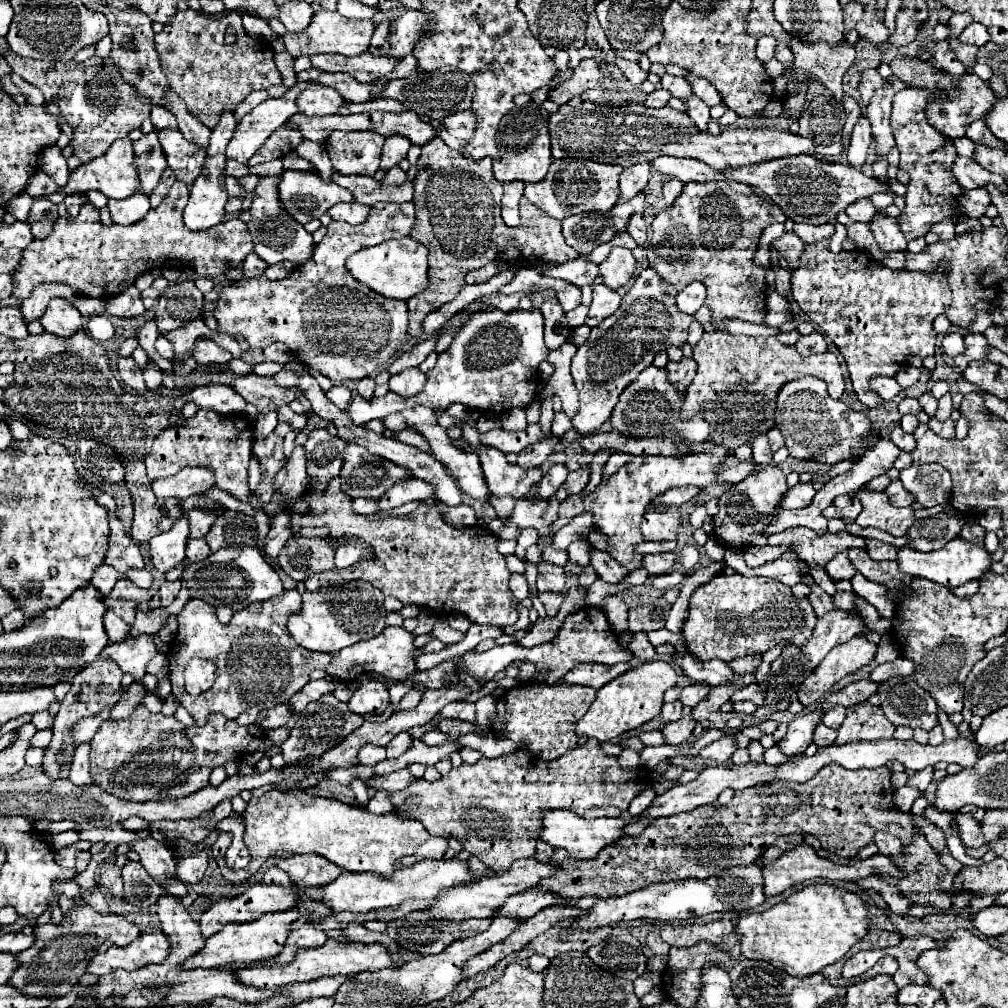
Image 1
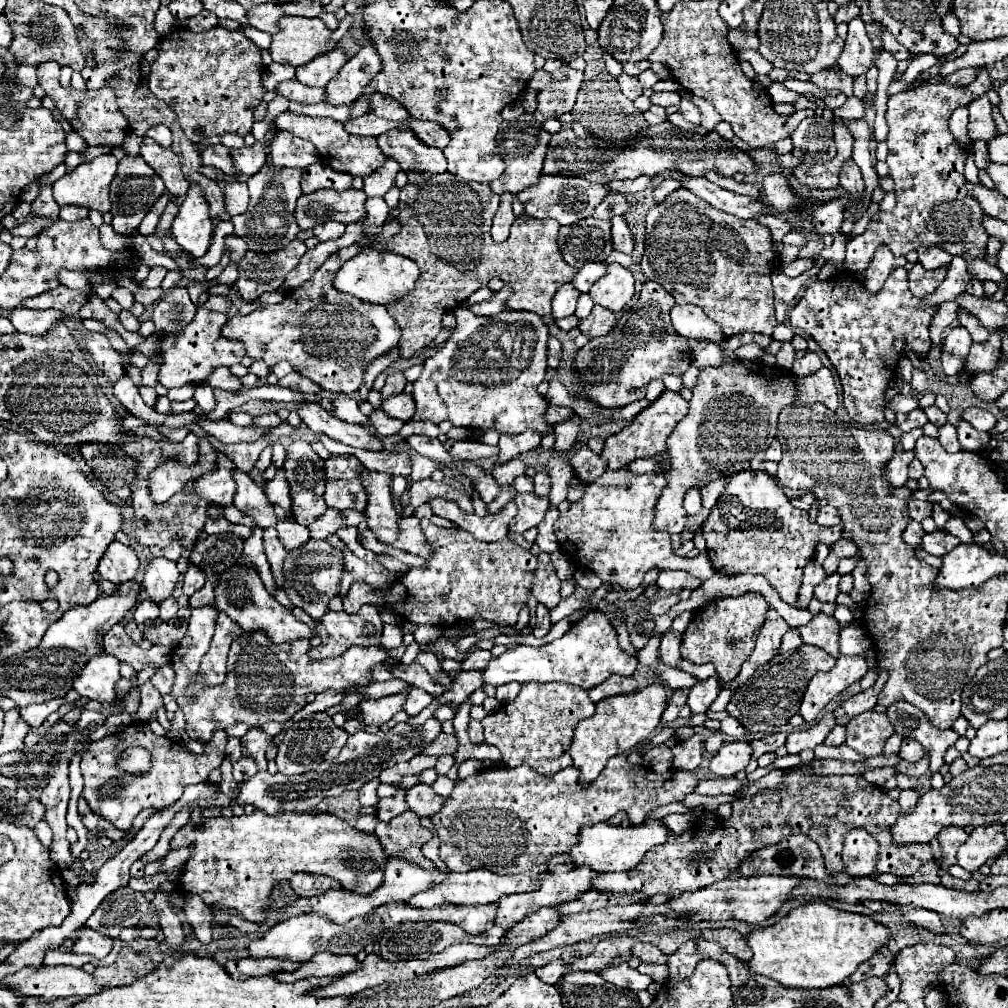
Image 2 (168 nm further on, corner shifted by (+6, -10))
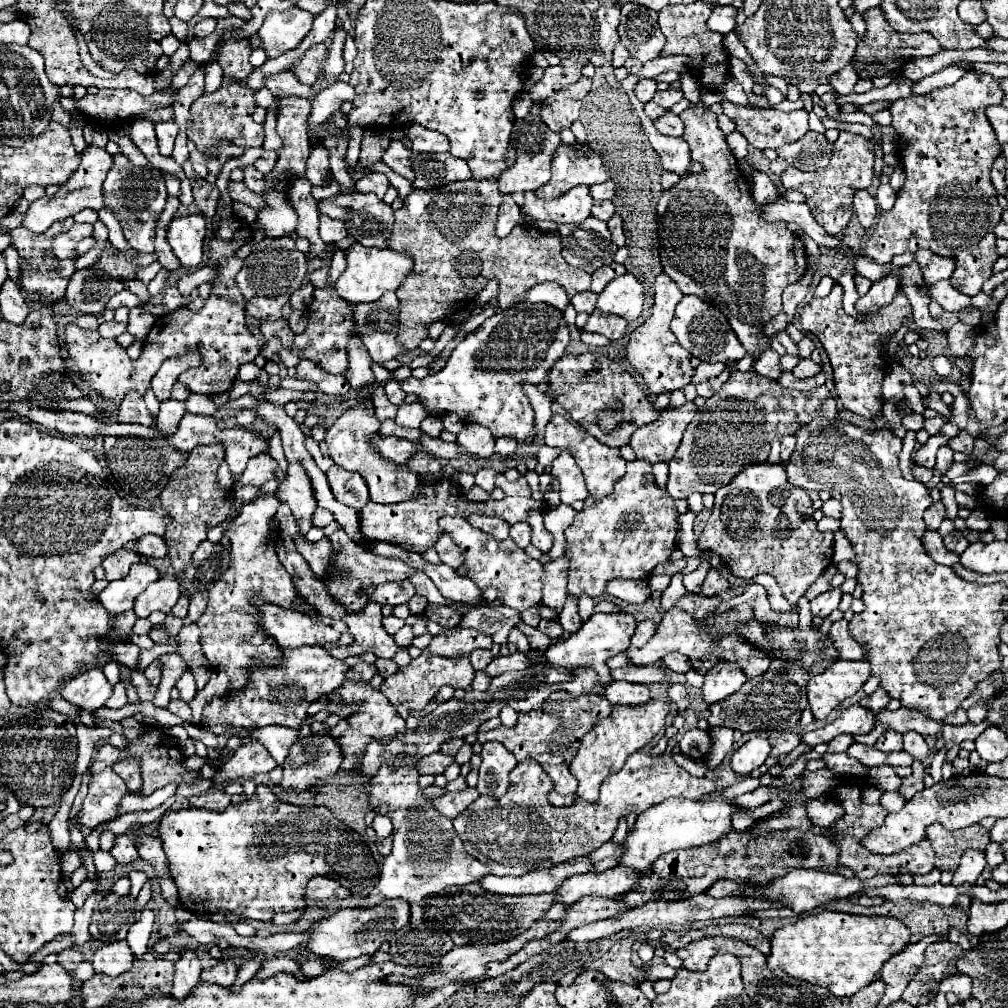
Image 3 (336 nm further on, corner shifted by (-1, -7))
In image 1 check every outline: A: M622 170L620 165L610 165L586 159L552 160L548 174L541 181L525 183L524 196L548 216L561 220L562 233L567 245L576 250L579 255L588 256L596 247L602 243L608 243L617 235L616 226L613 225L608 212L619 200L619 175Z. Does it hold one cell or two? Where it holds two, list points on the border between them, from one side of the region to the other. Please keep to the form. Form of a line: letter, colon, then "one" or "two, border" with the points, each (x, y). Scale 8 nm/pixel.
A: two, border (607, 213), (605, 211), (579, 212), (565, 216), (561, 220)

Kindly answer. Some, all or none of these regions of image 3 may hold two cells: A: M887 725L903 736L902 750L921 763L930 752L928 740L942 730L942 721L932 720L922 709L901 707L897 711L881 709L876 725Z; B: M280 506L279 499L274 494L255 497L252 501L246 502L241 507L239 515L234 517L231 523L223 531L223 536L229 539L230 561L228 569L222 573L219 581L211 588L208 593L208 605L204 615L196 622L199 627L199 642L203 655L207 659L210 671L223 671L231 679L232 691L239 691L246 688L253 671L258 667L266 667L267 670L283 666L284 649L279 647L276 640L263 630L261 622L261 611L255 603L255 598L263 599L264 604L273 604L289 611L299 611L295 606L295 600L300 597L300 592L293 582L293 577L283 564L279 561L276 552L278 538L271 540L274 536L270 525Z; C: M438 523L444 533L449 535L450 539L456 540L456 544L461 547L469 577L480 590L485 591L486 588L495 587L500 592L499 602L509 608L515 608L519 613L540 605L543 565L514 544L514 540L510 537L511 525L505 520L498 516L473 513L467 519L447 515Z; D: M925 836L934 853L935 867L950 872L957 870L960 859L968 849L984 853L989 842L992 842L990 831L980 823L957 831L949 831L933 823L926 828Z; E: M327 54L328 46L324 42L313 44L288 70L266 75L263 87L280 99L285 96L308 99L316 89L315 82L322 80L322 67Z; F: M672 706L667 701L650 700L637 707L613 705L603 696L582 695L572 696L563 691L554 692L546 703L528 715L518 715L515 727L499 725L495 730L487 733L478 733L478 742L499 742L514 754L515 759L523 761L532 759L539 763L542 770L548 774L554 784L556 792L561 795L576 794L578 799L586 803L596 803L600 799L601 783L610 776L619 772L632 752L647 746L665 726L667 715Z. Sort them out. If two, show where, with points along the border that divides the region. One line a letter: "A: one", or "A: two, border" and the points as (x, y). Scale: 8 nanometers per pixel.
A: two, border (902, 734), (905, 731), (913, 730), (927, 738)
B: one
C: two, border (465, 519), (475, 527), (498, 539), (510, 537)
D: one
E: two, border (288, 70), (302, 83), (314, 87)
F: two, border (614, 705), (610, 714), (601, 719), (581, 739), (568, 766), (577, 781), (576, 793)

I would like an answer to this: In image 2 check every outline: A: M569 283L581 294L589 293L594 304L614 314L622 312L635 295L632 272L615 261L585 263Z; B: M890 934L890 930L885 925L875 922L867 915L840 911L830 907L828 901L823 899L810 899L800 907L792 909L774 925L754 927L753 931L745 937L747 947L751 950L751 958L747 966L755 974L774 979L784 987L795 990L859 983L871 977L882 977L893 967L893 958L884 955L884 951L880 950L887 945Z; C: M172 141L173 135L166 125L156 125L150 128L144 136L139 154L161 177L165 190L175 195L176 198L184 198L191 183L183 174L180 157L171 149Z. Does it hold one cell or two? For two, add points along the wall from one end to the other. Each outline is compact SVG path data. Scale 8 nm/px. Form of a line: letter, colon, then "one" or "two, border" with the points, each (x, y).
A: two, border (608, 262), (605, 265), (605, 272), (589, 289), (589, 292)
B: two, border (879, 950), (862, 962), (847, 978), (847, 982)
C: two, border (146, 136), (150, 136), (162, 146), (170, 148)

